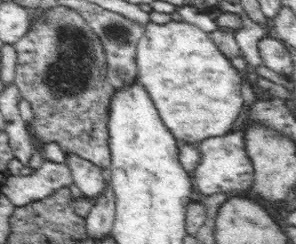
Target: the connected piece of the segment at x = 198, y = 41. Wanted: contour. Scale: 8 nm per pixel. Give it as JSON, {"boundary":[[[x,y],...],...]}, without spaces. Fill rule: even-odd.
{"boundary":[[[171,21],[167,24],[149,22],[137,46],[136,66],[138,82],[150,95],[159,112],[162,122],[177,138],[179,143],[197,144],[208,137],[224,136],[232,130],[238,114],[243,107],[240,84],[242,77],[230,63],[230,59],[215,45],[208,32],[194,24]]]}

